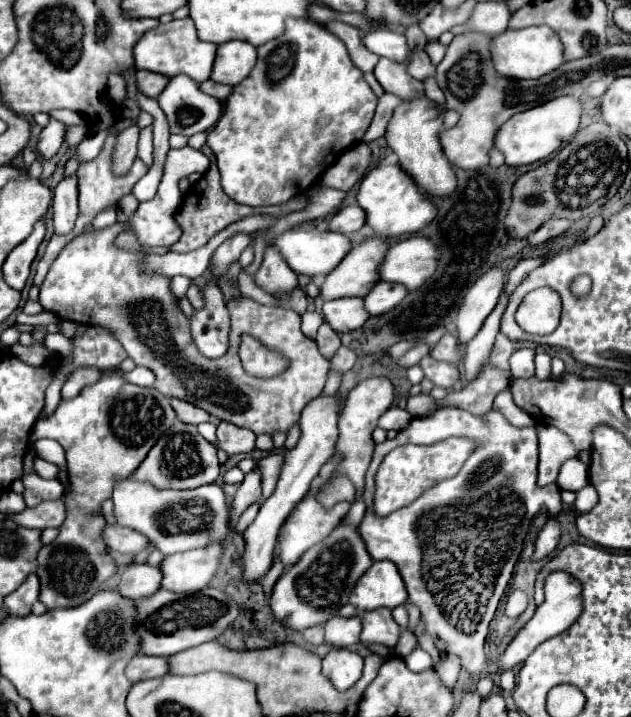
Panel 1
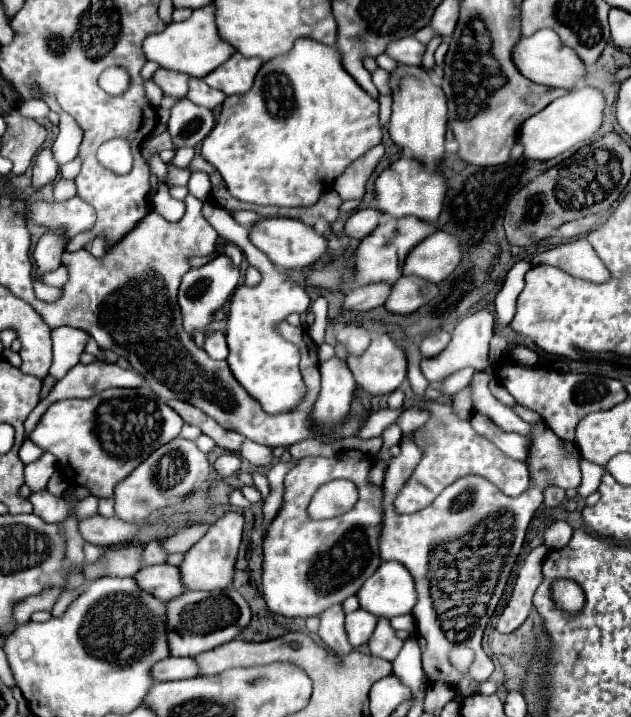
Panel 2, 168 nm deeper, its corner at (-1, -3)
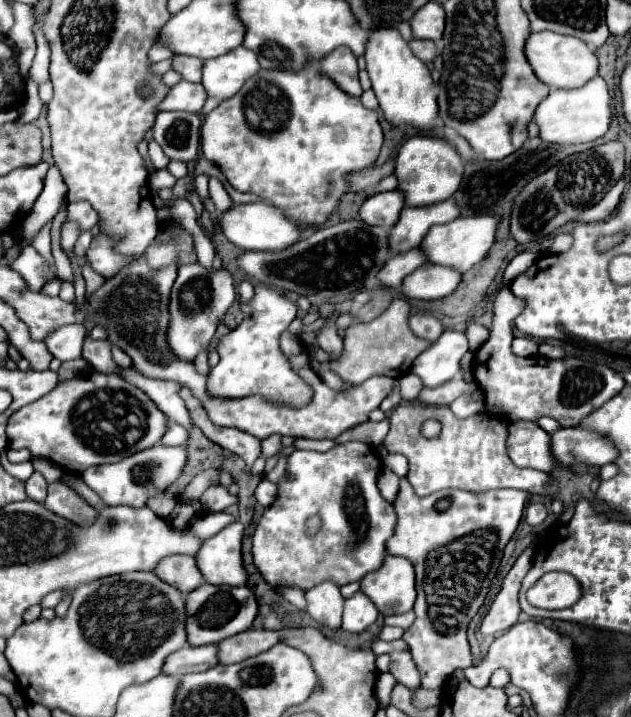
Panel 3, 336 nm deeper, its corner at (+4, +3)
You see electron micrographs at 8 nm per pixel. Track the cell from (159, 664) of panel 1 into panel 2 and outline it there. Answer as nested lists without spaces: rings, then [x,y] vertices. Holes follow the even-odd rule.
[[[165,658],[157,664],[153,664],[151,672],[155,682],[165,682],[165,680],[183,680],[183,678],[193,678],[197,676],[197,664],[193,658]]]

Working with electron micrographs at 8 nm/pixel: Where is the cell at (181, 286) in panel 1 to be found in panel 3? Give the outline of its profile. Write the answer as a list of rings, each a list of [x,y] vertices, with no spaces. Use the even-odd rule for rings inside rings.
[[[190,264],[190,266],[180,266],[178,268],[178,278],[172,286],[172,296],[170,296],[170,324],[168,324],[168,346],[174,352],[176,358],[194,362],[196,354],[206,350],[212,342],[212,336],[230,308],[230,304],[236,300],[236,290],[234,290],[234,280],[228,270],[214,270],[208,272],[200,264]]]

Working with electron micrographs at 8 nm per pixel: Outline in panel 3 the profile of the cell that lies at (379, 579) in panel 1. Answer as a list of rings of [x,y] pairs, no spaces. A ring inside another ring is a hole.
[[[386,556],[384,566],[366,574],[360,582],[364,594],[384,616],[412,610],[416,600],[412,562],[400,556]]]

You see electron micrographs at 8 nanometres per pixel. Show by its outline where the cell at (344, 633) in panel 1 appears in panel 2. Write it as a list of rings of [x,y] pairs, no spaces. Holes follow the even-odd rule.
[[[355,610],[355,612],[349,612],[345,616],[345,632],[349,636],[349,644],[353,648],[365,644],[373,630],[375,630],[375,624],[377,624],[377,616],[373,616],[371,612],[367,610]]]

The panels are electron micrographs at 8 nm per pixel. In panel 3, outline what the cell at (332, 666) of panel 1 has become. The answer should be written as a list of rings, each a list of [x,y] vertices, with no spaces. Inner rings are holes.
[[[320,582],[306,592],[306,610],[308,614],[330,628],[340,628],[342,622],[342,604],[344,598],[340,594],[340,586],[334,582]]]

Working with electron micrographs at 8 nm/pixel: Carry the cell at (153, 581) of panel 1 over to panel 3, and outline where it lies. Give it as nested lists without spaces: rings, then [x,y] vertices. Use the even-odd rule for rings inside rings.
[[[184,554],[168,556],[156,566],[154,572],[160,574],[160,578],[164,582],[168,582],[170,586],[174,586],[186,594],[196,590],[200,584],[204,584],[204,578],[196,566],[194,556],[184,556]]]

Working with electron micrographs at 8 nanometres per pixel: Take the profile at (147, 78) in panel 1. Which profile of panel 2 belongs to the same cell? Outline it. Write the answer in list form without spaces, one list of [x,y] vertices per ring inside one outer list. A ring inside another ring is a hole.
[[[159,68],[153,74],[153,82],[163,90],[163,94],[173,96],[173,98],[183,98],[187,94],[187,80],[189,76],[181,72],[171,72],[165,68]]]

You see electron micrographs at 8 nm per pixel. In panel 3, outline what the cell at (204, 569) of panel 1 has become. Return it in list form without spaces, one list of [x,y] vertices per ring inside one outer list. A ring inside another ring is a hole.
[[[234,522],[202,544],[196,562],[208,584],[244,586],[248,582],[242,560],[242,534],[244,526]]]

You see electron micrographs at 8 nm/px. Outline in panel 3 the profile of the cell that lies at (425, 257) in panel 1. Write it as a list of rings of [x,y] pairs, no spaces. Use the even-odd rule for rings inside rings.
[[[480,214],[480,216],[460,216],[448,224],[442,226],[432,226],[426,238],[422,240],[420,248],[426,252],[428,262],[434,264],[444,264],[450,268],[456,268],[460,272],[468,272],[472,266],[482,262],[486,254],[490,252],[494,240],[496,240],[496,228],[498,220],[490,214]]]

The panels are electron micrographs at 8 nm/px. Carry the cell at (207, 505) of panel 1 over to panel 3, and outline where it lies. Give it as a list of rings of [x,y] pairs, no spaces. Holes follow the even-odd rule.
[[[34,472],[26,480],[26,494],[28,494],[28,498],[32,498],[36,502],[44,502],[44,498],[46,498],[46,486],[48,486],[48,482],[44,480],[44,476],[38,474],[38,472]]]

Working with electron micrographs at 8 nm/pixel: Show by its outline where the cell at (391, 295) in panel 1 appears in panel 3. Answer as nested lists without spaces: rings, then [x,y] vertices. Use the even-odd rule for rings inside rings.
[[[428,262],[420,266],[416,272],[412,272],[408,278],[404,278],[402,294],[406,298],[436,300],[452,294],[460,282],[462,282],[462,272]]]

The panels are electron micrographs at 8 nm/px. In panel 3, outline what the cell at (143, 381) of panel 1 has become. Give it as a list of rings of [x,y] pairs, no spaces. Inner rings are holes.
[[[78,358],[78,360],[70,360],[70,362],[64,362],[58,370],[60,374],[60,380],[68,380],[68,378],[74,378],[74,376],[80,376],[80,374],[90,374],[92,368],[88,366],[86,360]]]

